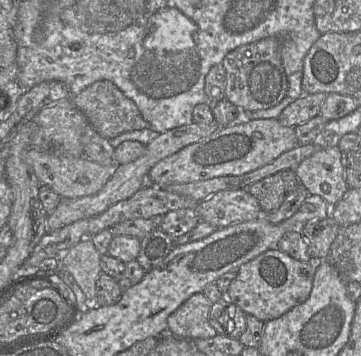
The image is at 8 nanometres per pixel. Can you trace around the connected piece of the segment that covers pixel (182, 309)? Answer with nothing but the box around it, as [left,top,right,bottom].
[167,293,217,340]

